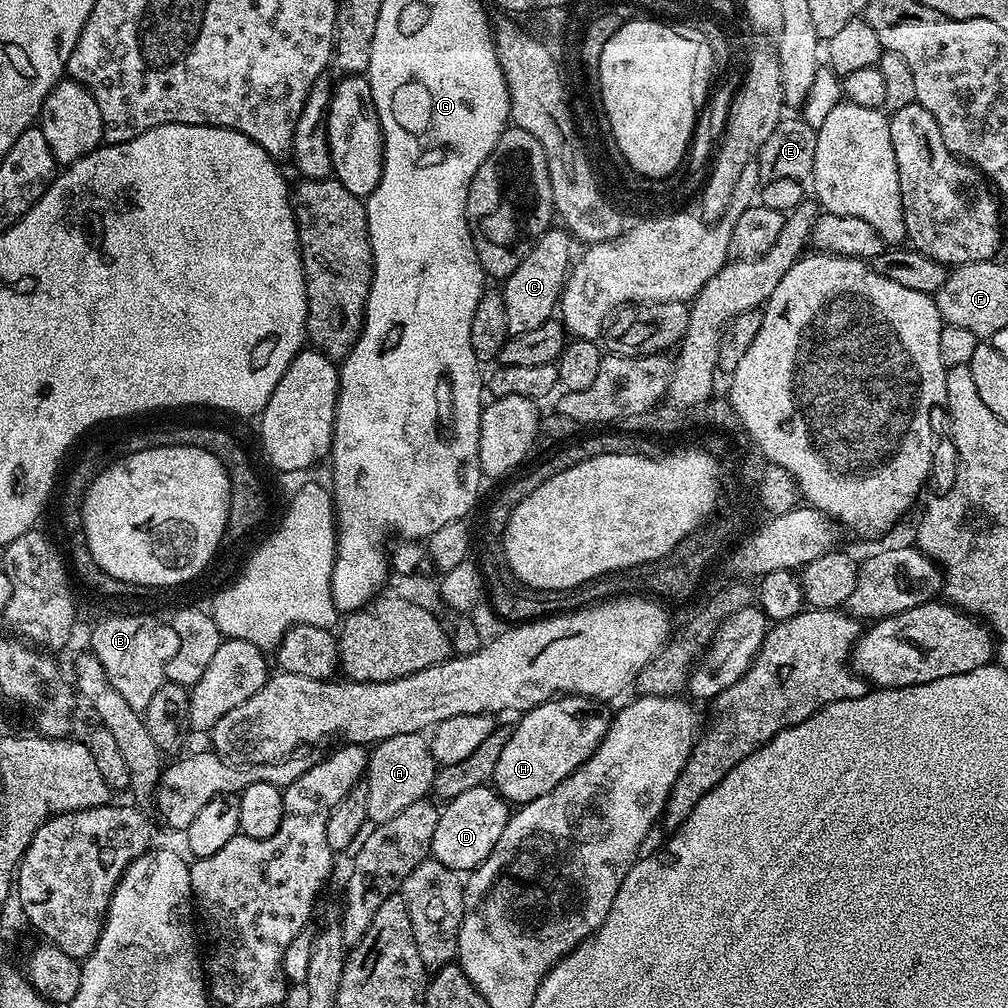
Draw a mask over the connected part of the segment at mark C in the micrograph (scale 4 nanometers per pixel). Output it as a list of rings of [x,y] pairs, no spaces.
[[[563,227],[549,228],[534,242],[530,254],[526,254],[522,262],[518,262],[518,270],[514,270],[503,281],[509,336],[528,333],[553,319],[560,302],[560,292],[564,289],[564,281],[568,279],[570,261],[573,259],[572,244],[574,245],[573,237]]]

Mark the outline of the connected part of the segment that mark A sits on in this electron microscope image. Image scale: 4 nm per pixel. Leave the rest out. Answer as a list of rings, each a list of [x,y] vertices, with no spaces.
[[[419,732],[394,734],[371,749],[366,773],[366,810],[373,825],[386,822],[397,814],[402,814],[406,806],[425,799],[432,791],[438,765],[432,757],[428,736]]]

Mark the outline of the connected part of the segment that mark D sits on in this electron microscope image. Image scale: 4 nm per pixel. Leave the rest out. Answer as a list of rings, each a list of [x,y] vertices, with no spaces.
[[[474,786],[474,790],[458,794],[458,798],[443,805],[438,818],[438,830],[434,830],[431,859],[461,874],[471,872],[485,860],[490,850],[494,850],[498,838],[502,838],[502,830],[506,830],[509,815],[510,805],[495,787]]]

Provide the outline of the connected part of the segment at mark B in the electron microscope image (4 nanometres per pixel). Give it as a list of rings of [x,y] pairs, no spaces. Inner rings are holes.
[[[108,616],[92,628],[90,651],[102,662],[110,686],[126,700],[130,710],[141,714],[150,706],[150,698],[165,684],[166,664],[178,650],[178,635],[171,623],[156,616]]]

